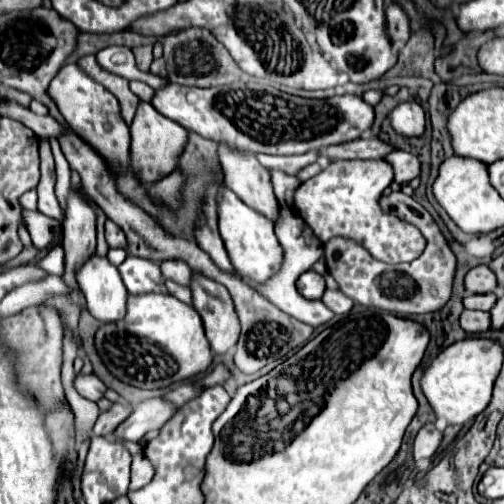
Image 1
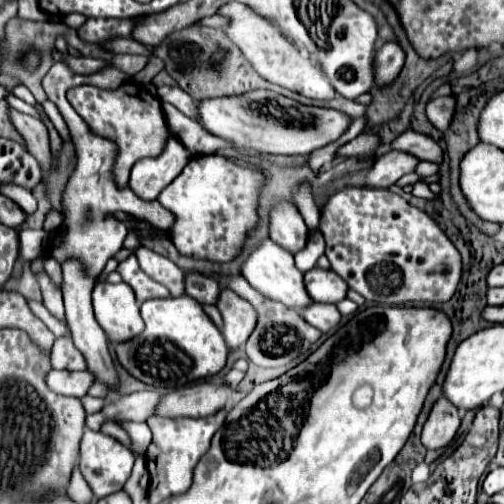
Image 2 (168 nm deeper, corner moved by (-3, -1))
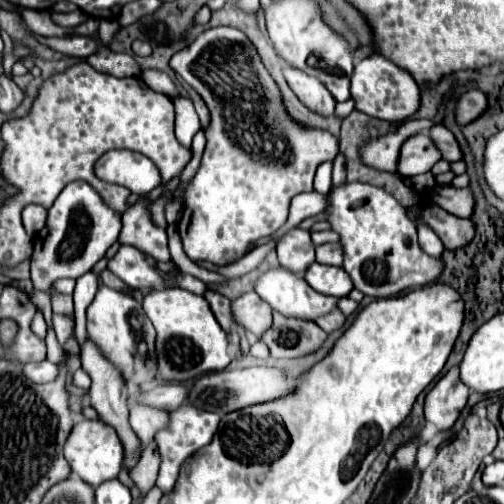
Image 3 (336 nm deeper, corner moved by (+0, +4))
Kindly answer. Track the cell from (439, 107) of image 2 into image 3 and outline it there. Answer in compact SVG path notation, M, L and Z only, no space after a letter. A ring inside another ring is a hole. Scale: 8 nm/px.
M479 90L463 92L463 94L457 98L457 104L455 104L455 122L457 122L457 126L469 124L469 122L475 120L485 108L487 108L487 98L485 98L485 94L481 94Z

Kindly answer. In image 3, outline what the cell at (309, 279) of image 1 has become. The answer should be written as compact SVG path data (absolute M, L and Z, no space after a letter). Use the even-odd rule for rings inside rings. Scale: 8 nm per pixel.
M313 262L307 268L305 282L313 290L335 298L345 298L353 290L353 282L349 280L349 274L341 266L323 266L319 262Z

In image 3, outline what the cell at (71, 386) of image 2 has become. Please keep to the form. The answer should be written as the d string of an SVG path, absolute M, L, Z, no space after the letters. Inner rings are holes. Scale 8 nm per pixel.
M49 360L31 362L25 364L25 376L29 376L29 380L35 384L45 384L45 382L53 382L59 376L59 368Z

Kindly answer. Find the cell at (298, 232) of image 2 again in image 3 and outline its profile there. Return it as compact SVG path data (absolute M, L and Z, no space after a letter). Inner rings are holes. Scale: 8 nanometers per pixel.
M299 226L287 230L277 242L277 256L283 268L305 274L305 268L315 262L315 246L311 242L309 230Z

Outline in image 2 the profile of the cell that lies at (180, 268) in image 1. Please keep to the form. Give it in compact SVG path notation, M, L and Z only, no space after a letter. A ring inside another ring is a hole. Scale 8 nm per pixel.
M186 273L186 295L202 305L216 305L220 295L220 283L200 273Z

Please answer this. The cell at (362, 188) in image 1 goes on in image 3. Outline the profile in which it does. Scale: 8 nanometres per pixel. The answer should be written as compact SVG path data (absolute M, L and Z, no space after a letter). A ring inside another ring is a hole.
M415 134L407 138L401 146L397 174L401 174L403 178L425 174L439 158L441 154L437 152L437 148L433 148L433 144L429 144L429 138L425 134Z

